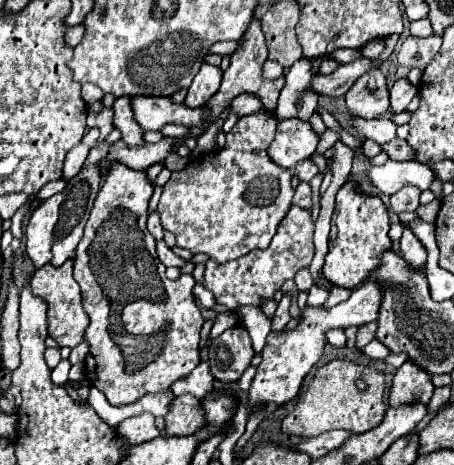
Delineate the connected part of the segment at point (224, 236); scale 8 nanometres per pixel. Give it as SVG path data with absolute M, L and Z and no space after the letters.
M254 113L240 117L238 123L228 133L228 141L224 149L216 149L210 155L194 157L188 161L188 167L182 171L174 171L170 181L162 187L162 199L158 203L158 215L162 227L176 235L176 245L184 247L192 253L206 253L210 259L218 263L238 259L240 255L250 253L252 249L266 249L276 233L278 223L284 219L292 205L294 189L290 185L292 173L290 169L278 167L268 157L268 145L274 139L278 119L270 113Z

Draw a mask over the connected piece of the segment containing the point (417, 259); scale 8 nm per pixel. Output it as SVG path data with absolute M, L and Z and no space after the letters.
M404 229L404 235L400 239L400 251L410 265L420 267L426 263L426 249L410 229Z

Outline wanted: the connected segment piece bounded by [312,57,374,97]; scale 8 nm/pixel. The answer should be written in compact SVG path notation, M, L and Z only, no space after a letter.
M360 57L348 65L340 65L332 75L316 75L312 81L312 91L318 95L328 95L328 97L342 97L348 93L352 83L366 71L374 67L372 59Z

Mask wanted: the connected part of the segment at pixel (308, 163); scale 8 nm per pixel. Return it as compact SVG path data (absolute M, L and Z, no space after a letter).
M306 159L306 161L298 163L298 165L292 169L292 173L294 173L300 181L310 181L310 179L318 173L318 167L312 163L312 159Z

